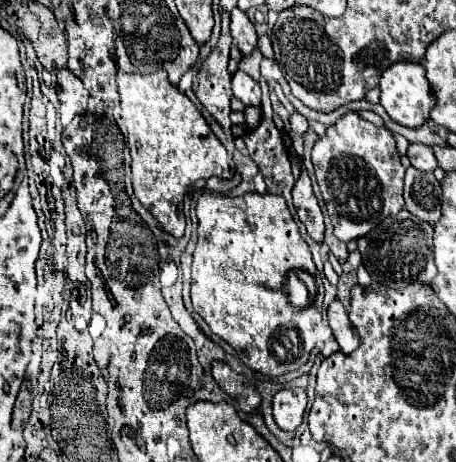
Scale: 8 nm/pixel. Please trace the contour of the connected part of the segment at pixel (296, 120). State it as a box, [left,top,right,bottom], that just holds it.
[290,112,308,136]

